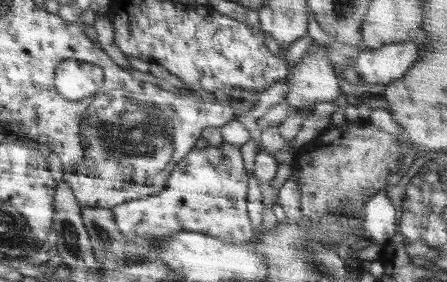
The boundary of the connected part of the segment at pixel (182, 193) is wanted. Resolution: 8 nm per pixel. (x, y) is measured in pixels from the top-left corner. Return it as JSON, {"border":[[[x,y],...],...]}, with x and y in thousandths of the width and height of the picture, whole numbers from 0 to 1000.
{"border":[[[499,504],[490,521],[436,525],[385,613],[369,677],[324,706],[300,706],[275,727],[262,727],[251,745],[260,752],[260,794],[298,865],[291,876],[295,897],[318,911],[315,933],[338,926],[338,844],[356,844],[358,833],[447,819],[499,862],[521,862],[521,869],[544,869],[566,848],[566,805],[553,770],[553,613],[544,599],[535,518],[508,504]]]}

